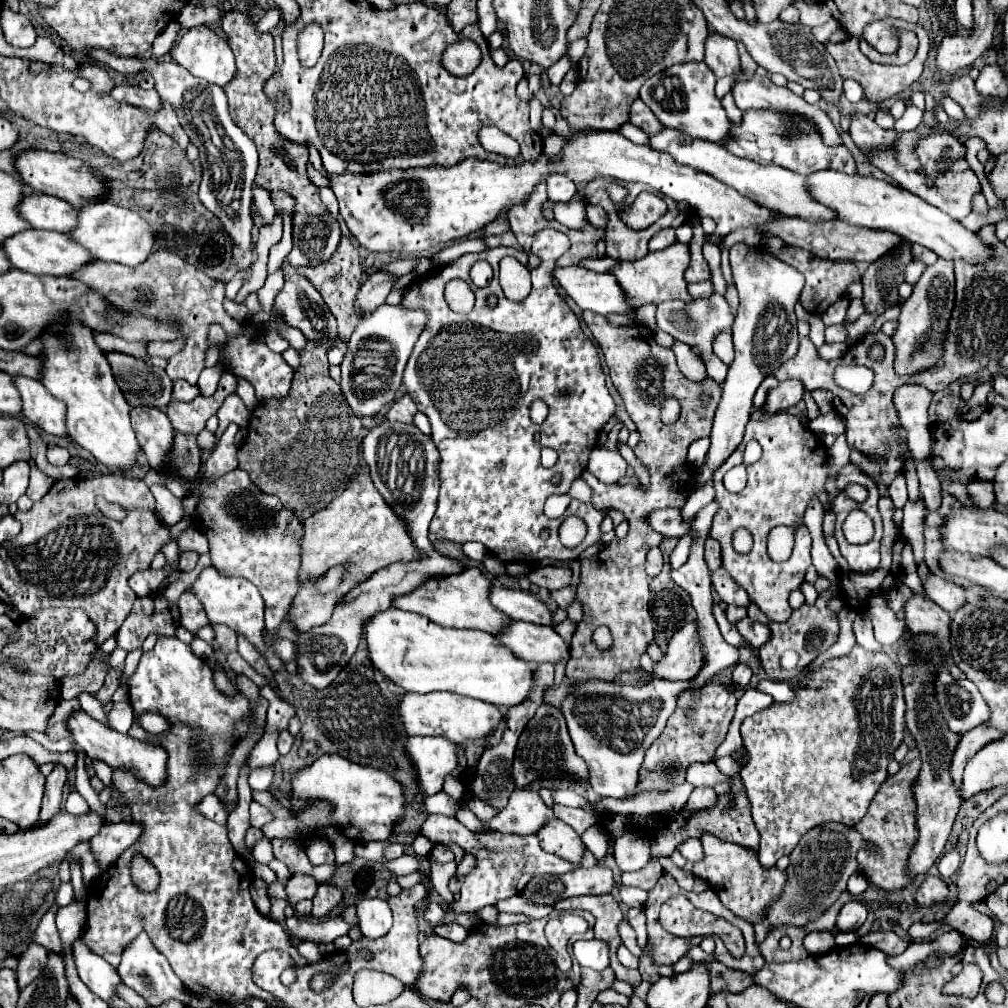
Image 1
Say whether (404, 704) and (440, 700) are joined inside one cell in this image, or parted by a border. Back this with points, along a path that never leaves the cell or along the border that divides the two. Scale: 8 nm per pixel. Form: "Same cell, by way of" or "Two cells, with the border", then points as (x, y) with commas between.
Same cell, by way of (422, 702)

